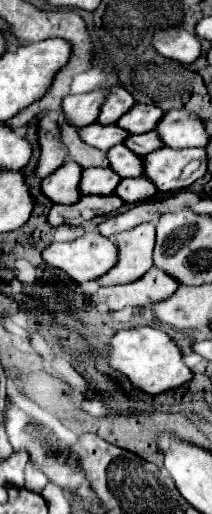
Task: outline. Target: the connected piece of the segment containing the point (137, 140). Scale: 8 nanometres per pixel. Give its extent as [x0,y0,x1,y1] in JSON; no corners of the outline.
[124,130,164,156]

